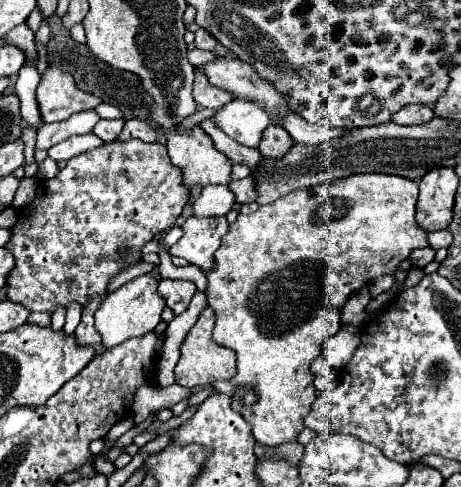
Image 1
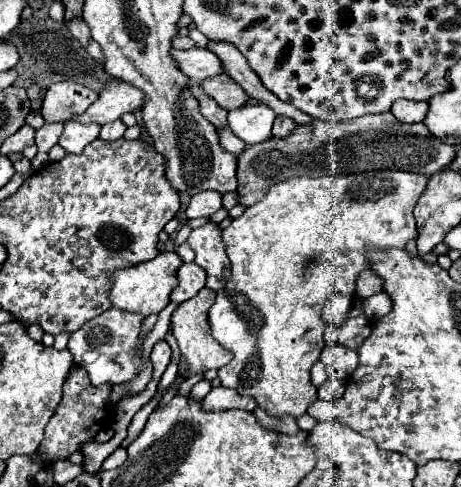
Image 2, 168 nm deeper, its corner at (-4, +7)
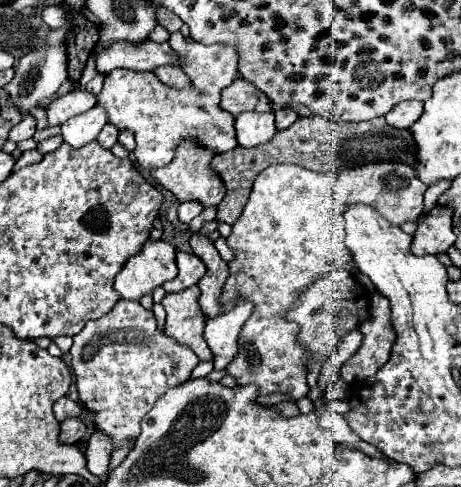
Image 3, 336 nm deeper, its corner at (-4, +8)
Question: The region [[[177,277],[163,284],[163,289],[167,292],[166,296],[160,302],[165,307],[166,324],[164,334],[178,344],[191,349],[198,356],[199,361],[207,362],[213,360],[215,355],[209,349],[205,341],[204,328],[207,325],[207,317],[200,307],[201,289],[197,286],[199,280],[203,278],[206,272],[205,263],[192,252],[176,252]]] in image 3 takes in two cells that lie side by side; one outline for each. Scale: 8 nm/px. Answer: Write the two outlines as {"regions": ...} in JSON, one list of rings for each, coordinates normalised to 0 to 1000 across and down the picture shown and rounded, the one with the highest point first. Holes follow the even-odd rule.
{"regions":[[[[384,515],[382,536],[384,569],[351,587],[358,600],[367,604],[393,600],[403,595],[403,591],[427,585],[447,559],[445,540],[416,517]]],[[[423,585],[414,591],[403,591],[393,600],[377,604],[362,602],[347,620],[347,626],[358,630],[360,665],[356,686],[362,688],[386,706],[414,717],[430,731],[432,741],[449,743],[462,739],[466,729],[453,717],[449,700],[445,700],[443,674],[449,667],[449,651],[438,641],[434,630],[436,593]]]]}

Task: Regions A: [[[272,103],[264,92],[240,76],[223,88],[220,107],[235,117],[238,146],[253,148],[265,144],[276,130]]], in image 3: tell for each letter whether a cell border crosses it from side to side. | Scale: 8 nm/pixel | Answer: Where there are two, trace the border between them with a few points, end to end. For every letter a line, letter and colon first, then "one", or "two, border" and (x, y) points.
A: two, border (272, 111), (247, 110), (235, 117)

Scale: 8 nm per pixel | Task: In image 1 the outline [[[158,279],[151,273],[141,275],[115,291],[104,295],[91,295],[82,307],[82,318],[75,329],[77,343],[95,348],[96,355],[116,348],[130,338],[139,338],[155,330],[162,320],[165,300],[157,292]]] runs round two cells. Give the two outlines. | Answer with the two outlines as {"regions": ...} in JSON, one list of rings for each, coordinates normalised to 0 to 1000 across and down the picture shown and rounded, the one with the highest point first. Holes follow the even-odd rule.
{"regions":[[[[328,561],[306,565],[249,598],[234,598],[230,614],[208,634],[204,669],[219,692],[219,713],[226,721],[252,715],[282,694],[302,694],[336,678],[351,657],[351,637],[360,628],[358,616],[341,600],[343,573]]],[[[228,604],[195,608],[195,616],[178,630],[178,653],[161,684],[167,704],[204,713],[208,729],[226,721],[217,706],[219,692],[204,669],[206,639],[215,634],[215,626],[223,622],[223,614],[230,614]]]]}

